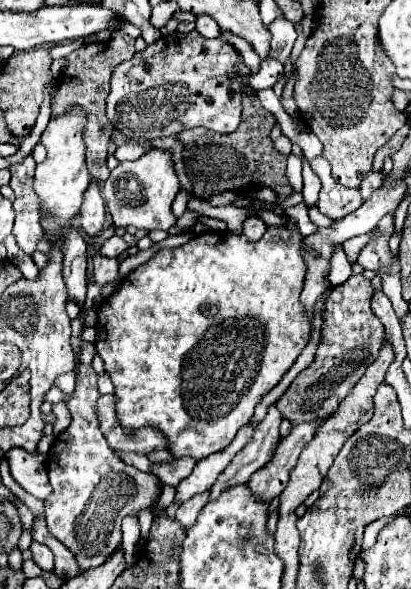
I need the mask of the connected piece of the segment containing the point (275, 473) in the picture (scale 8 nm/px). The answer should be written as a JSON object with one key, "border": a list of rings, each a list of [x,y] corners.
{"border":[[[315,419],[311,423],[299,423],[293,427],[293,431],[281,441],[277,447],[275,457],[257,473],[251,475],[251,481],[247,483],[249,489],[255,493],[259,501],[269,503],[271,499],[279,497],[285,489],[291,471],[295,469],[301,449],[315,437],[317,429],[325,423],[325,419]]]}

